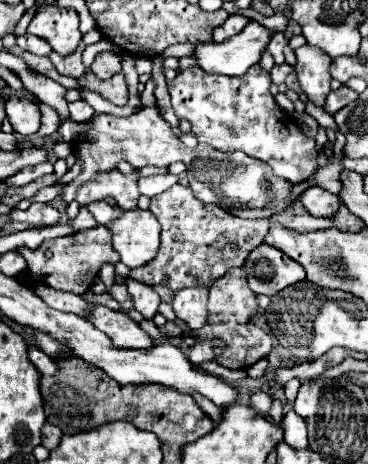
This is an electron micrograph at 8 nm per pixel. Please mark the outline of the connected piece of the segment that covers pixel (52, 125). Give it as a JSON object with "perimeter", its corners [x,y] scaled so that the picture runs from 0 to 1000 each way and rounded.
{"perimeter":[[[106,224],[106,235],[111,241],[111,274],[101,289],[120,297],[155,282],[163,256],[155,241],[128,224]]]}

